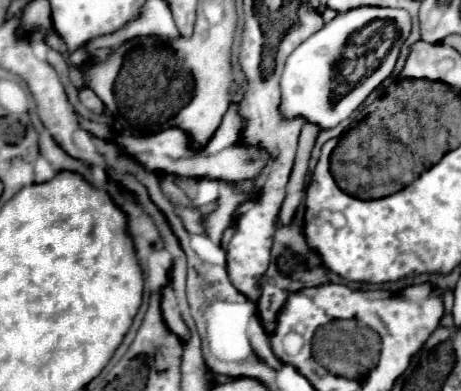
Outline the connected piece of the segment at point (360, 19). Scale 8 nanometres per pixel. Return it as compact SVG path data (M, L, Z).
M357 7L339 13L287 57L281 75L281 117L303 117L319 129L337 127L391 75L409 31L411 17L403 9Z

